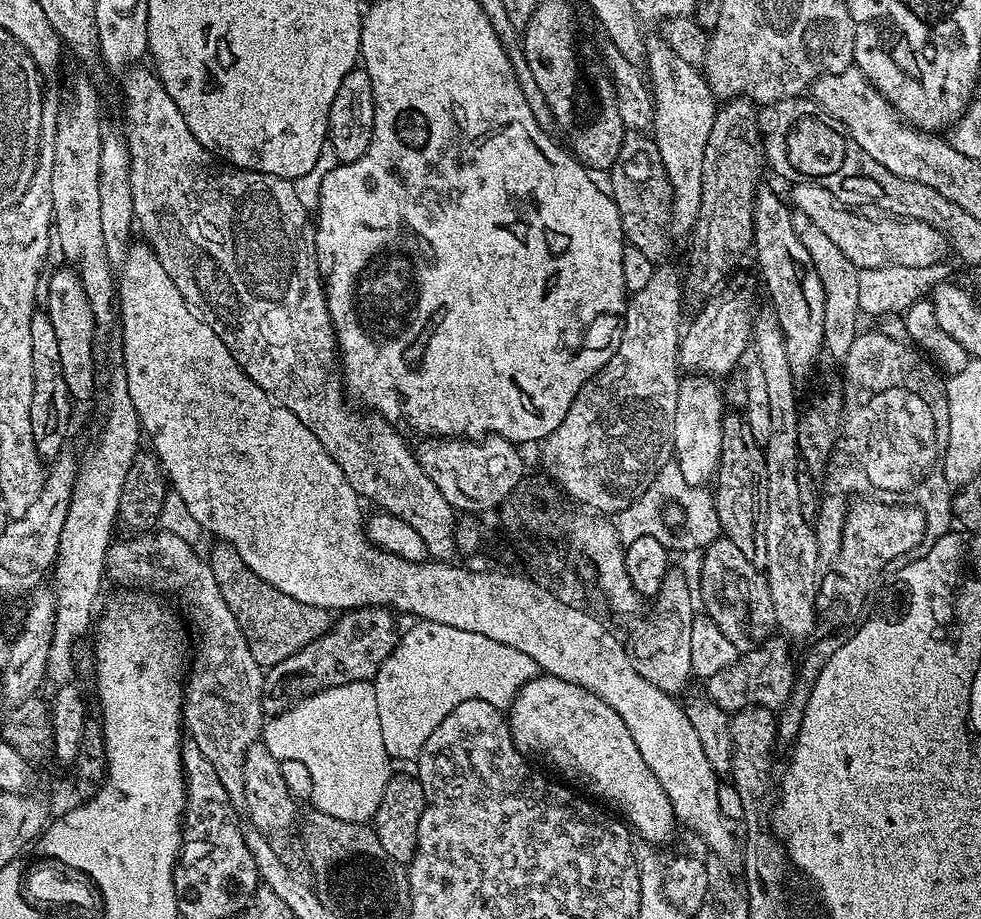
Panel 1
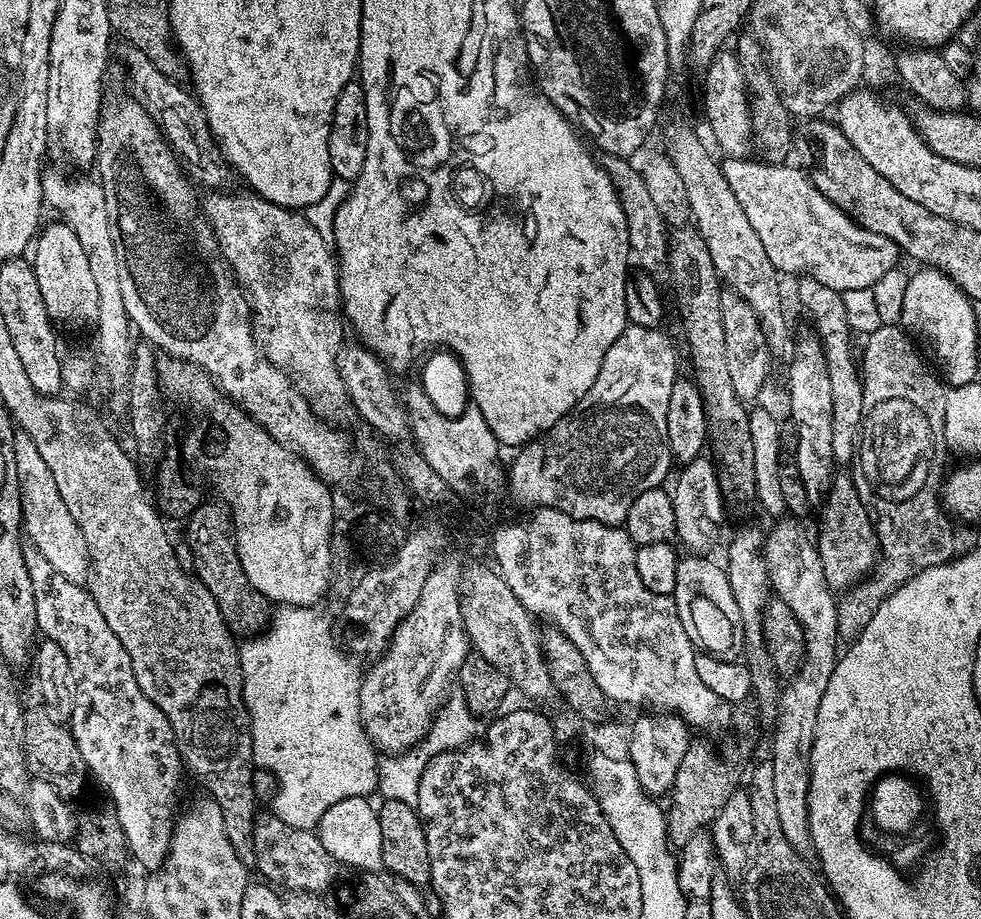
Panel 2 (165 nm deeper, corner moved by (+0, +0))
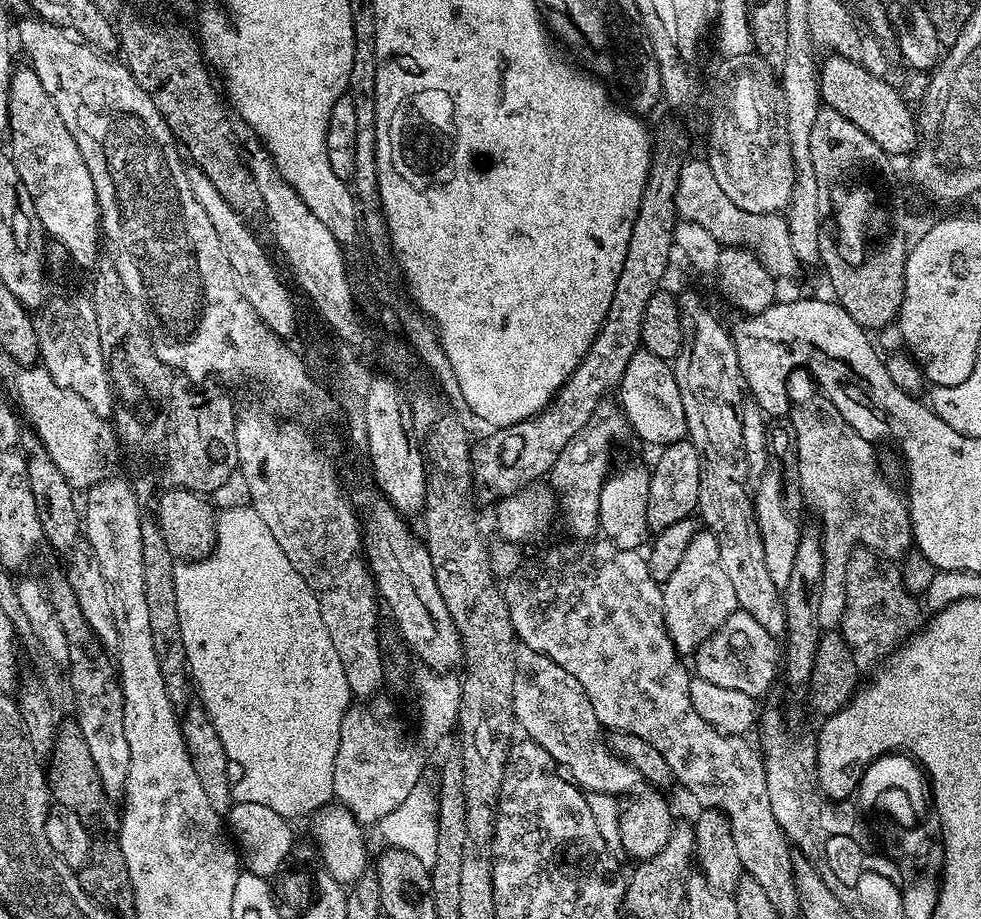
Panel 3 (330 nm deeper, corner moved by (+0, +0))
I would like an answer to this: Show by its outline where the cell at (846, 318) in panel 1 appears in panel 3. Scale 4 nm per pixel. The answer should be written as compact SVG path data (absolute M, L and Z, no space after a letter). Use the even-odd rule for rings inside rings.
M802 389L797 396L795 393L794 404L790 419L796 433L796 457L800 460L800 488L820 519L818 527L824 551L818 625L824 630L836 630L846 606L846 562L850 554L863 546L884 558L903 557L914 544L912 523L905 497L901 493L899 496L880 473L873 441L846 423L819 391Z

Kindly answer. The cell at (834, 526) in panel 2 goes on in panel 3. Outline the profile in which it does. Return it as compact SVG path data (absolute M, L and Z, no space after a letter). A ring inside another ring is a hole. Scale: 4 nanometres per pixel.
M863 546L857 547L846 562L846 606L838 630L850 646L860 670L871 669L922 624L917 597L904 585L901 569L892 564L895 563L891 559L881 558Z

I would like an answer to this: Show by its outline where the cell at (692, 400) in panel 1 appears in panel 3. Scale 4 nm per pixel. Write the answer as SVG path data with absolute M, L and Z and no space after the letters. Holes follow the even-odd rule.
M707 530L693 532L674 574L670 574L670 578L662 584L664 625L677 653L691 653L705 635L704 628L711 629L737 608L734 586L730 586L730 578L726 578L726 570L722 570L718 538Z

